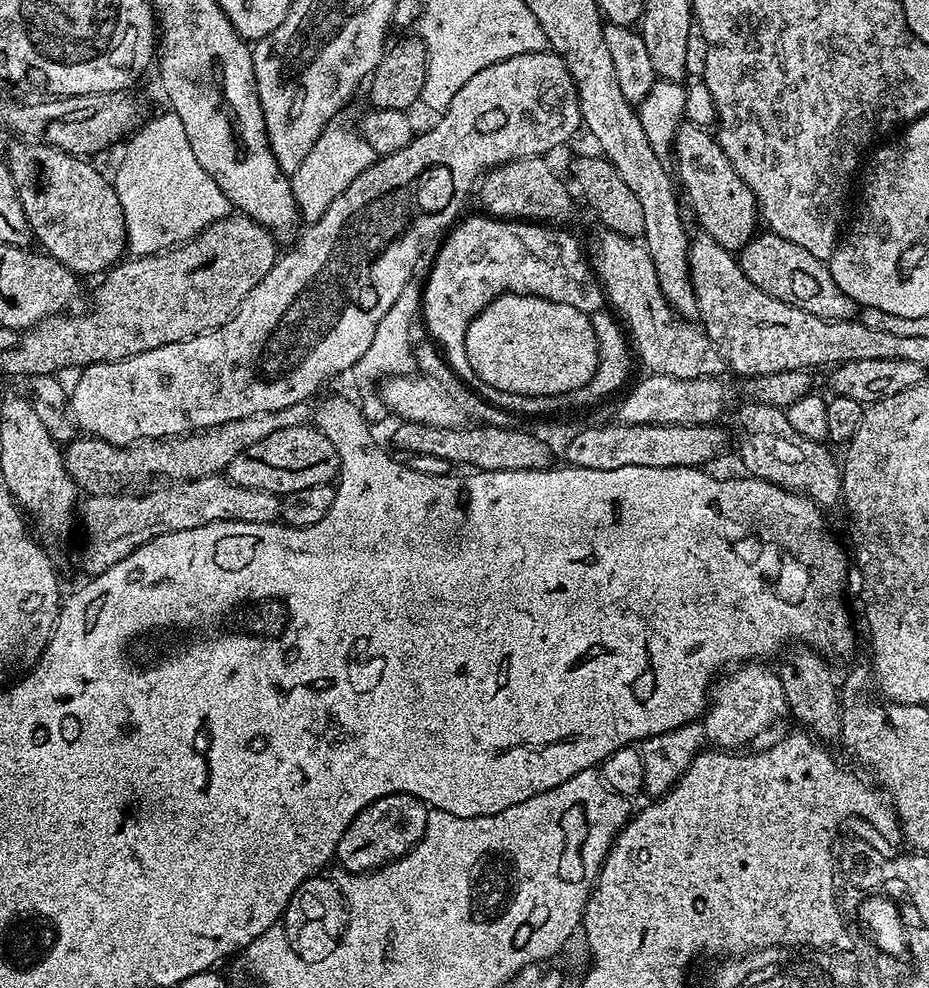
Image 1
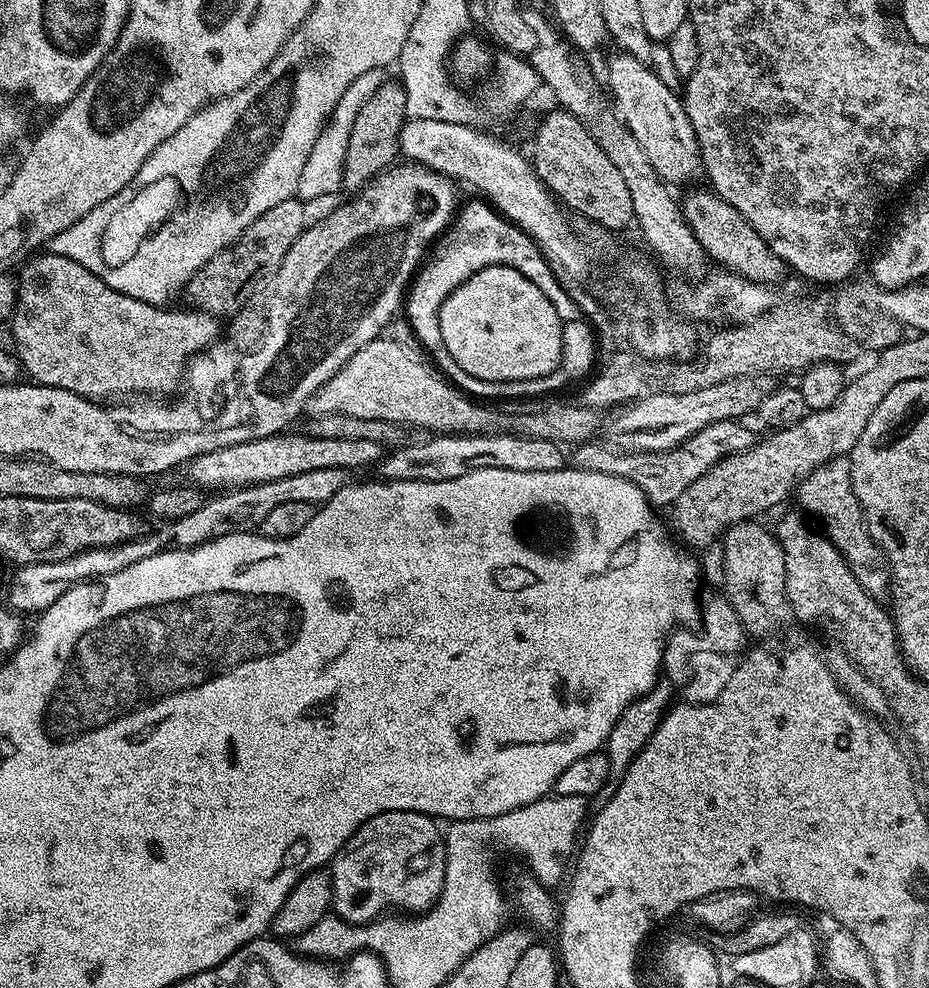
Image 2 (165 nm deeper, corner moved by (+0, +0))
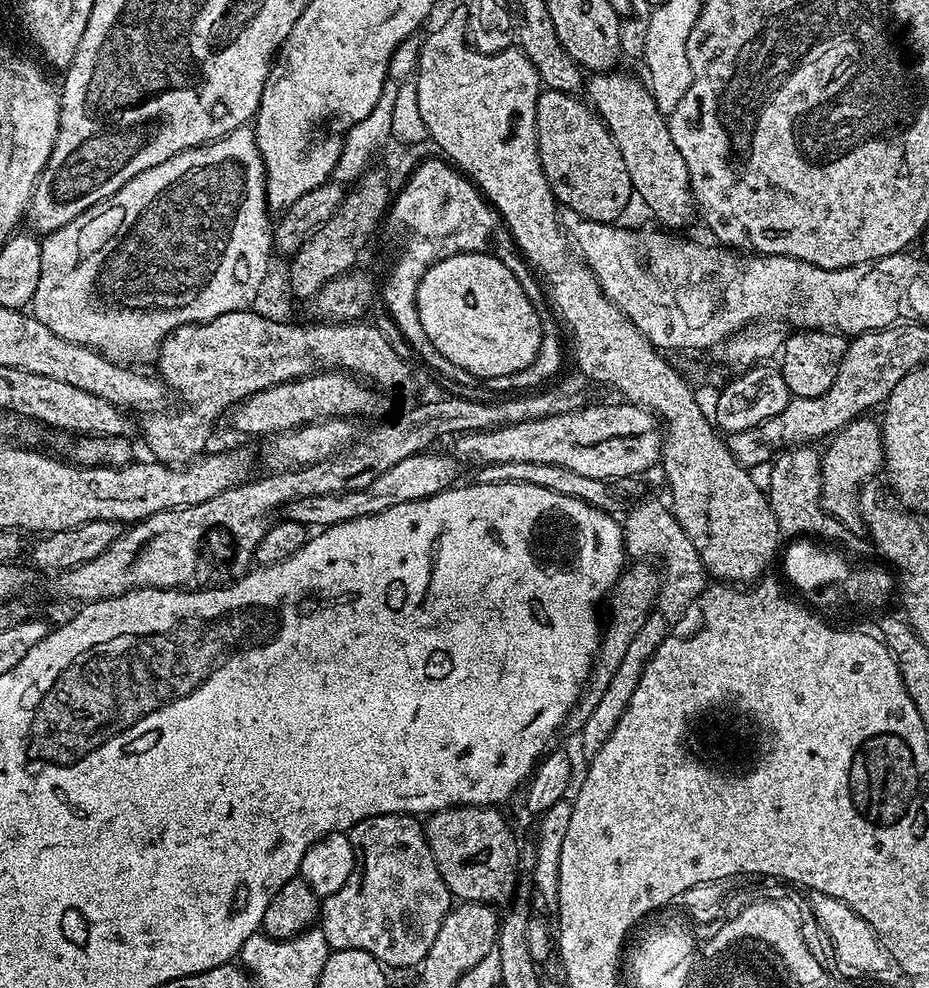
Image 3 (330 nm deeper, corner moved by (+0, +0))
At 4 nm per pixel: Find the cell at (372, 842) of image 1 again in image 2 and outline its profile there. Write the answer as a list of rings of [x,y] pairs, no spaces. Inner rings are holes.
[[[390,810],[383,812],[377,816],[372,816],[362,826],[358,826],[356,833],[339,848],[336,856],[330,861],[330,871],[333,884],[333,898],[331,903],[331,911],[335,913],[339,919],[346,921],[348,924],[370,924],[374,920],[381,919],[391,908],[401,908],[404,914],[423,914],[440,899],[442,894],[442,886],[446,878],[446,850],[444,849],[445,837],[442,835],[442,828],[433,817],[422,814],[421,812],[411,812],[410,810]]]

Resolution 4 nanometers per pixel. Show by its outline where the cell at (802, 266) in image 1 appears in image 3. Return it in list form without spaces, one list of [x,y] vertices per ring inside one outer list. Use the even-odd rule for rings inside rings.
[[[613,70],[597,72],[586,80],[586,100],[597,116],[604,121],[614,138],[618,150],[622,150],[622,162],[630,174],[632,191],[650,211],[656,215],[657,225],[668,230],[684,228],[694,220],[694,201],[690,176],[678,146],[670,138],[665,113],[658,110],[647,83],[628,72]]]

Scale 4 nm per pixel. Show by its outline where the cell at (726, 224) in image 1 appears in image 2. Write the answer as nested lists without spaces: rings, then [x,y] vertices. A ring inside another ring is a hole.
[[[620,50],[616,54],[608,60],[610,100],[616,115],[623,120],[630,134],[638,138],[638,146],[642,146],[646,158],[650,158],[650,166],[654,166],[654,170],[672,186],[683,180],[692,180],[696,175],[699,177],[702,172],[700,147],[683,99],[666,86],[647,63],[625,51]]]

